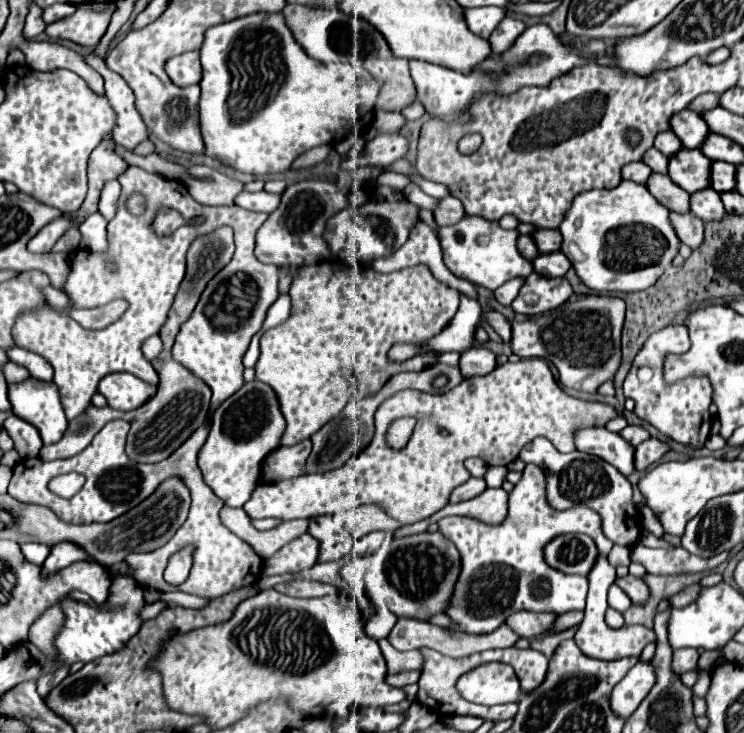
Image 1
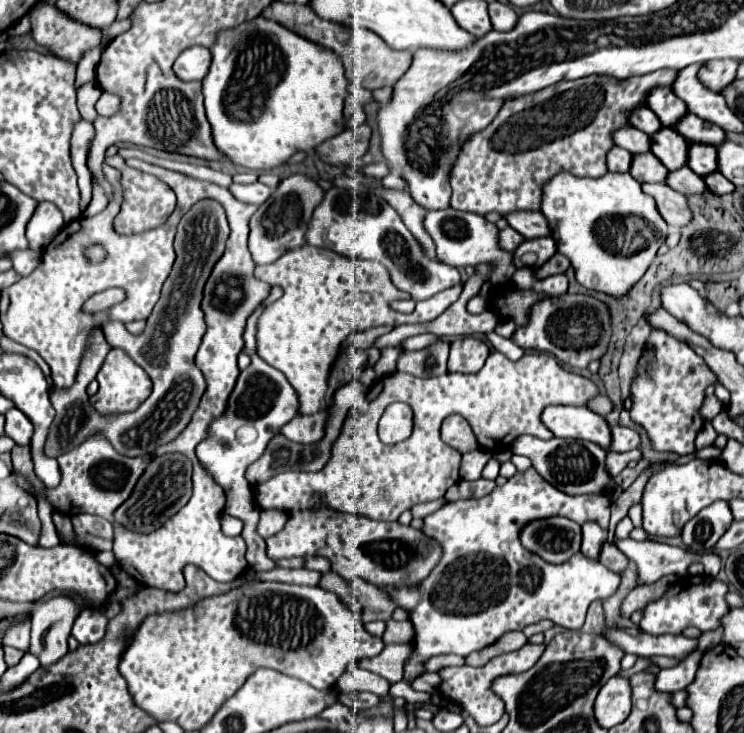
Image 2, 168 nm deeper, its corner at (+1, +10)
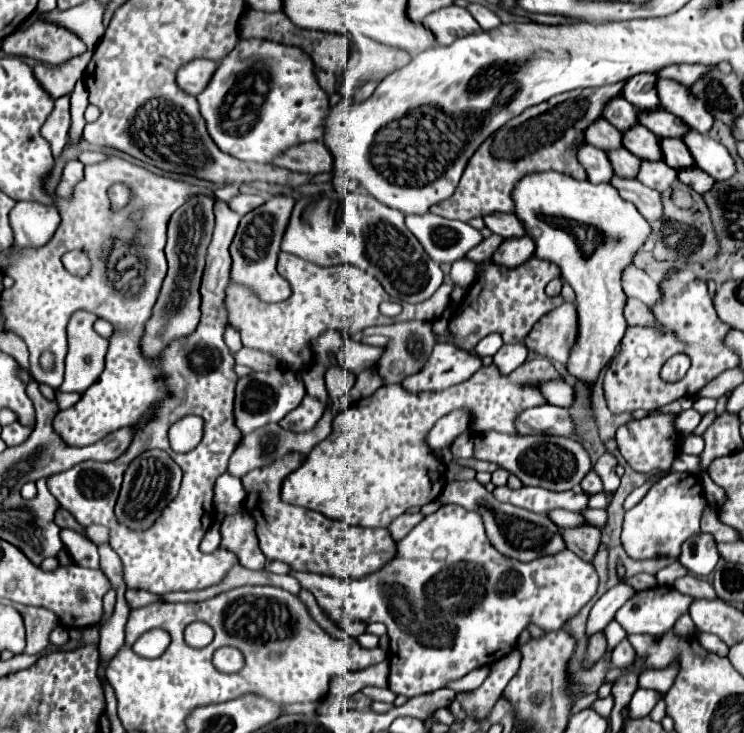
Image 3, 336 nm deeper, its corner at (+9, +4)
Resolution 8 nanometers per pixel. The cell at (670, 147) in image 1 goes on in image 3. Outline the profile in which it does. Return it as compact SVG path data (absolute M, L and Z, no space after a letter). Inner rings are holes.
M616 96L612 98L606 106L604 106L604 112L602 116L612 124L616 126L620 132L632 128L638 124L638 112L636 108L632 108L632 104L628 104L622 96Z

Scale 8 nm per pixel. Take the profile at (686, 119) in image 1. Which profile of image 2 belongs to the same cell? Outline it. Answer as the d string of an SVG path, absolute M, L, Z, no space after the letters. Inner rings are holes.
M654 88L648 94L646 104L650 106L650 110L660 118L660 122L664 126L676 126L676 122L680 122L680 118L684 118L684 114L688 114L684 102L680 98L676 98L676 94L672 92L672 88Z

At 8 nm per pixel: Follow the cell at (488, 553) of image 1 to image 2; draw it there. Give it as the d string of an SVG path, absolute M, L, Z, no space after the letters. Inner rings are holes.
M528 468L526 472L518 472L516 476L512 476L504 486L494 488L494 492L484 498L446 502L440 510L424 518L424 528L422 528L424 534L438 540L444 548L440 564L420 586L398 588L398 590L386 588L392 600L400 608L406 608L410 612L410 620L416 628L416 638L414 638L416 654L406 662L404 668L406 680L414 680L418 674L422 674L424 672L422 662L434 654L466 656L472 650L496 642L504 632L524 630L528 624L534 624L544 618L552 620L558 626L580 630L590 602L606 600L618 590L621 577L582 554L576 554L572 560L564 564L548 564L540 556L534 556L530 550L524 550L520 542L520 530L526 526L526 522L550 516L570 518L579 525L585 522L598 522L607 530L610 520L610 498L596 494L588 496L562 494L550 482L546 482L534 468Z

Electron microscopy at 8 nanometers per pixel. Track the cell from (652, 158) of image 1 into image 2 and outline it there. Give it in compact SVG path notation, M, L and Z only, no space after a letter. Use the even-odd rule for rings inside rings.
M628 126L628 128L620 128L614 132L614 144L632 154L642 154L642 152L650 152L652 138L640 130L636 130L634 126Z

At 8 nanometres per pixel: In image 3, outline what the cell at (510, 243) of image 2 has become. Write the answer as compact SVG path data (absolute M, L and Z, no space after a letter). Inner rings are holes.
M492 234L490 238L484 238L476 248L472 248L472 252L468 252L468 260L472 260L472 262L482 262L482 260L486 260L486 258L492 258L492 254L494 254L494 250L500 246L500 242L502 242L504 238L502 236L496 236L496 234Z

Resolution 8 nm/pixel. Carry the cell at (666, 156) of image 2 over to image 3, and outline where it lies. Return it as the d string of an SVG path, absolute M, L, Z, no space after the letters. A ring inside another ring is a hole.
M638 124L638 128L628 128L628 132L622 132L622 146L636 154L640 160L660 160L660 142L658 138L644 126Z

